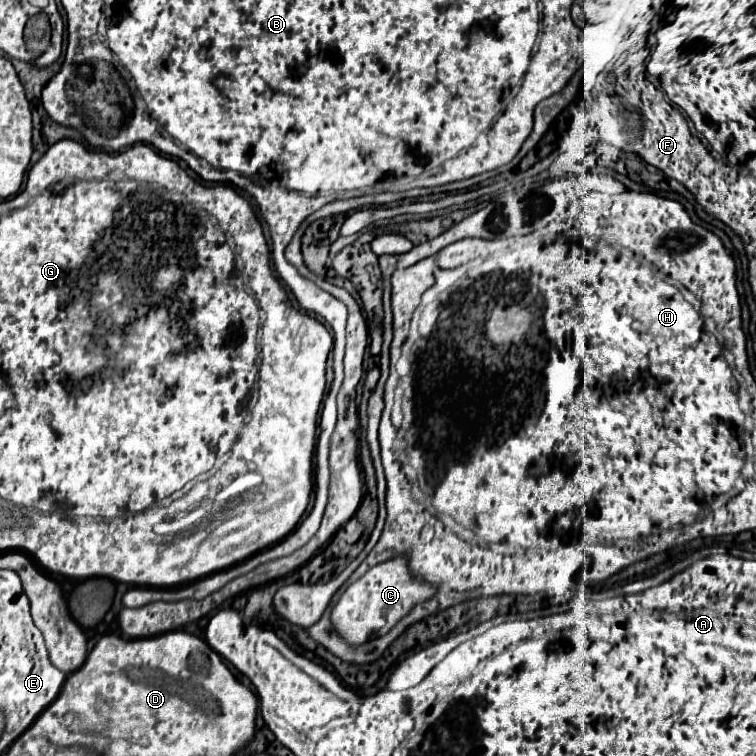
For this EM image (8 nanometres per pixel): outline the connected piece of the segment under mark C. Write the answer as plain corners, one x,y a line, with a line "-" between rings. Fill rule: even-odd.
397,556
389,562
373,566
365,576
353,582
333,608
331,622
339,634
345,634
347,642
363,644
371,636
387,634
411,610
411,606
429,600
433,592
435,592
433,586
413,580
407,570
405,558

